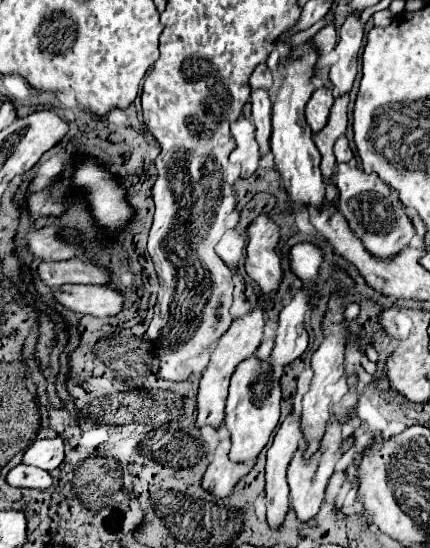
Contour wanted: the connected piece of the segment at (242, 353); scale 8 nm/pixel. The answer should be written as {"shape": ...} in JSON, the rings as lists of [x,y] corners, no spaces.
{"shape":[[[254,309],[250,313],[246,313],[242,319],[236,319],[230,329],[224,333],[224,337],[218,341],[216,349],[210,355],[210,363],[200,379],[200,387],[198,387],[198,397],[196,397],[196,405],[198,405],[198,417],[196,417],[196,427],[202,429],[206,425],[218,429],[224,423],[224,403],[228,397],[228,385],[232,379],[232,373],[236,371],[236,365],[240,365],[240,361],[246,361],[248,357],[252,357],[260,345],[260,337],[264,331],[264,313],[260,309]]]}

